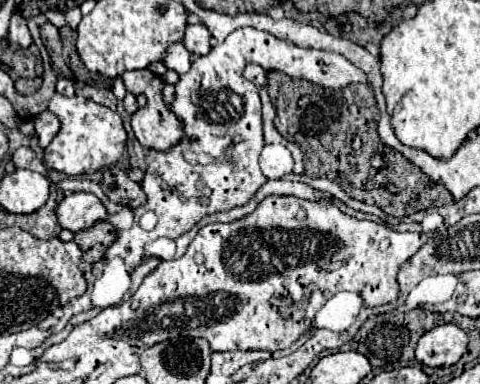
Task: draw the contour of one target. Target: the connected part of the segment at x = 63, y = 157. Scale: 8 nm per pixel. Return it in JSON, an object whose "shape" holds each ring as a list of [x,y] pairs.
{"shape":[[[55,94],[49,102],[49,112],[53,112],[61,120],[61,128],[51,144],[43,152],[45,166],[67,176],[93,174],[105,166],[115,164],[125,150],[127,132],[123,130],[123,120],[111,108],[87,100],[83,96],[61,96]]]}

